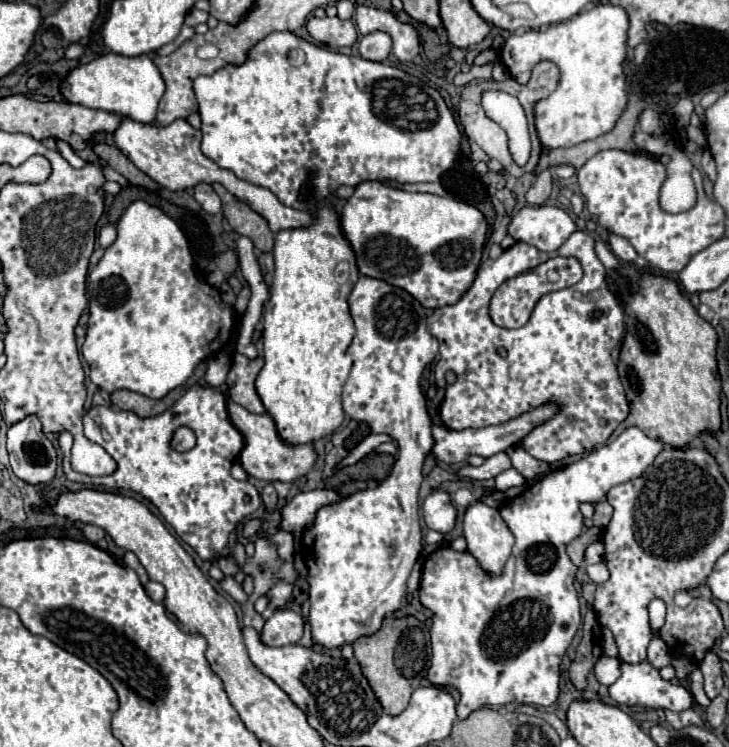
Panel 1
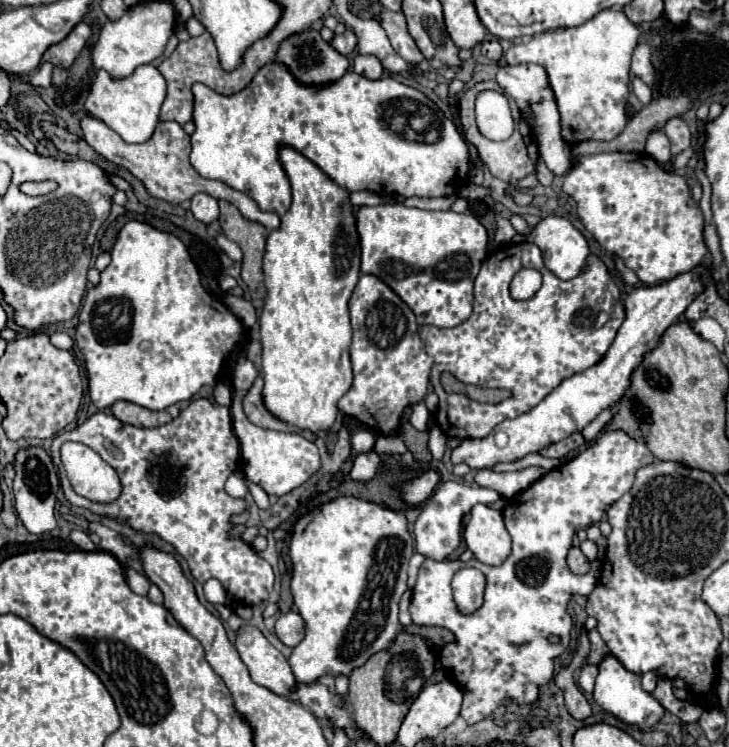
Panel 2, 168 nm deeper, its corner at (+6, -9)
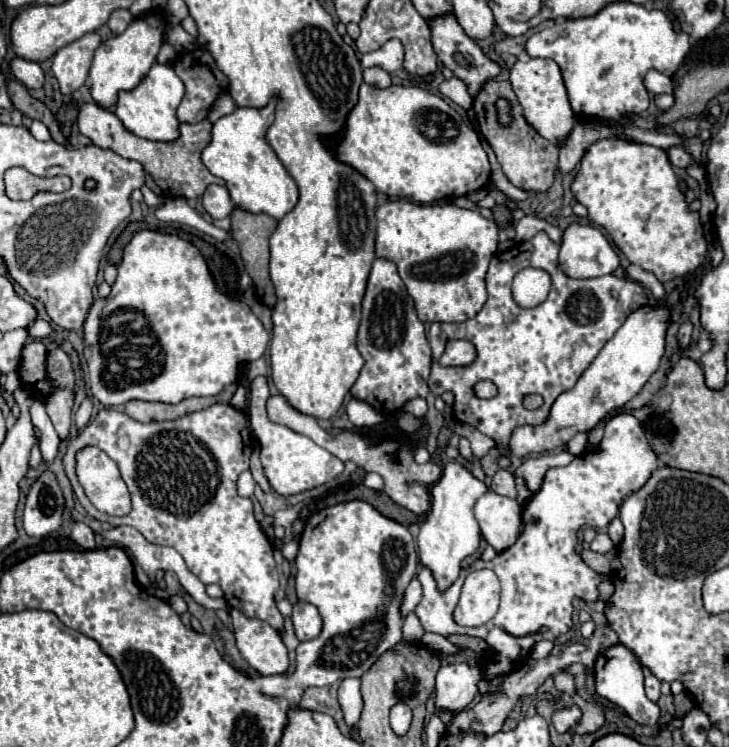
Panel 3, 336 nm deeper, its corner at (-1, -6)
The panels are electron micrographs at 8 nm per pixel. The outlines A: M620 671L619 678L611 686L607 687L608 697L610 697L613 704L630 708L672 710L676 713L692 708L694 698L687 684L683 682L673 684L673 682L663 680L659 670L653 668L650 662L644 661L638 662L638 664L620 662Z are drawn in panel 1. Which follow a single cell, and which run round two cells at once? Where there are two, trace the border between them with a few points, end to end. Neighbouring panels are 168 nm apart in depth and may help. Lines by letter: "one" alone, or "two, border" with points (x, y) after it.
A: one

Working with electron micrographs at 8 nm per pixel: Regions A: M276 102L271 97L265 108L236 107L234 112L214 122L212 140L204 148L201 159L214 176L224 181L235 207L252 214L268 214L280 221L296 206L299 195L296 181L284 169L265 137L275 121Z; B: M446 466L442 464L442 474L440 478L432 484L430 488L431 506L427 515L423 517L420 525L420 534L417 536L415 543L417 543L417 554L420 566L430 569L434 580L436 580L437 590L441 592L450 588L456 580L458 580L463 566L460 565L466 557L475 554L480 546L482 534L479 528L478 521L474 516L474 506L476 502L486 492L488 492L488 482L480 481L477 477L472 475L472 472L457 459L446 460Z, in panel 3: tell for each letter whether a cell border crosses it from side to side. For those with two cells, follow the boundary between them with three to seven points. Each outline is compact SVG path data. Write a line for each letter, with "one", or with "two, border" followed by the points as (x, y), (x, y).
A: one
B: one

